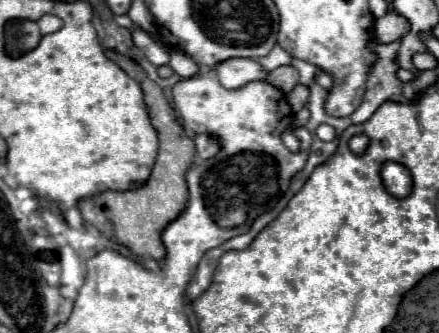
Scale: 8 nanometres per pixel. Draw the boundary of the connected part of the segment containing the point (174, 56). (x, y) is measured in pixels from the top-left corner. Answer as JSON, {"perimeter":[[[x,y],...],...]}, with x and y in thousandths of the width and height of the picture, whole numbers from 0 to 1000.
{"perimeter":[[[403,150],[390,156],[390,204],[412,234],[435,234],[453,216],[453,192],[444,180],[431,180],[431,168],[421,168],[417,156],[403,156]]]}

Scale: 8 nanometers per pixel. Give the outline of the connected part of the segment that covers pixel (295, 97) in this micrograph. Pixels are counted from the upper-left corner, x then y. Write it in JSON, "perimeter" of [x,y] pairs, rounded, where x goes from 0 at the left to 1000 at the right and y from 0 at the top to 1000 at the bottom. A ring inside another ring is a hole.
{"perimeter":[[[677,252],[677,258],[654,282],[654,306],[658,306],[663,330],[667,330],[667,336],[681,336],[681,330],[695,318],[699,288],[704,288],[704,264]]]}

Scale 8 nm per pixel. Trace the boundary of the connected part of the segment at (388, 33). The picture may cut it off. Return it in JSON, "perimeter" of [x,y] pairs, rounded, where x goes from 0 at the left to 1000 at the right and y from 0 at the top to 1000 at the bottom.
{"perimeter":[[[886,36],[854,60],[854,120],[859,114],[863,114],[863,126],[909,120],[923,102],[923,84],[932,84],[932,72],[923,72],[923,60],[913,60],[913,48],[895,48]]]}

